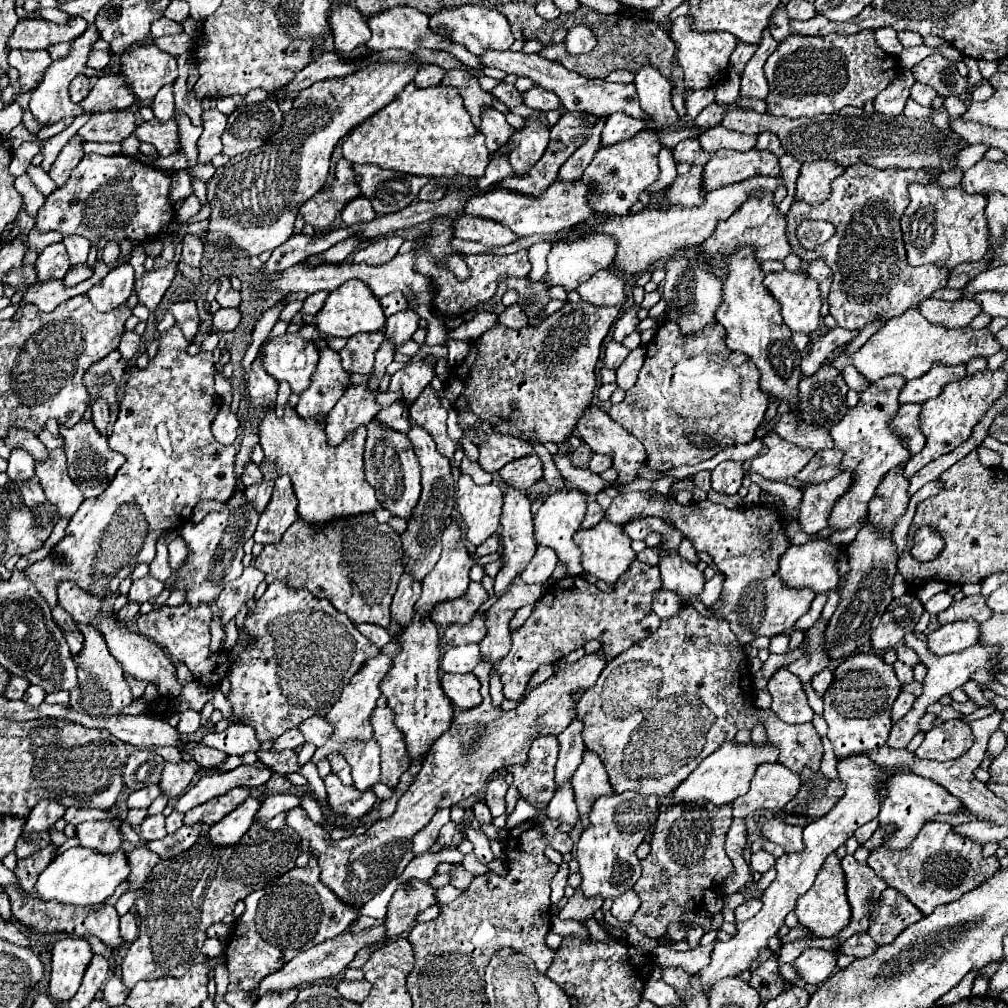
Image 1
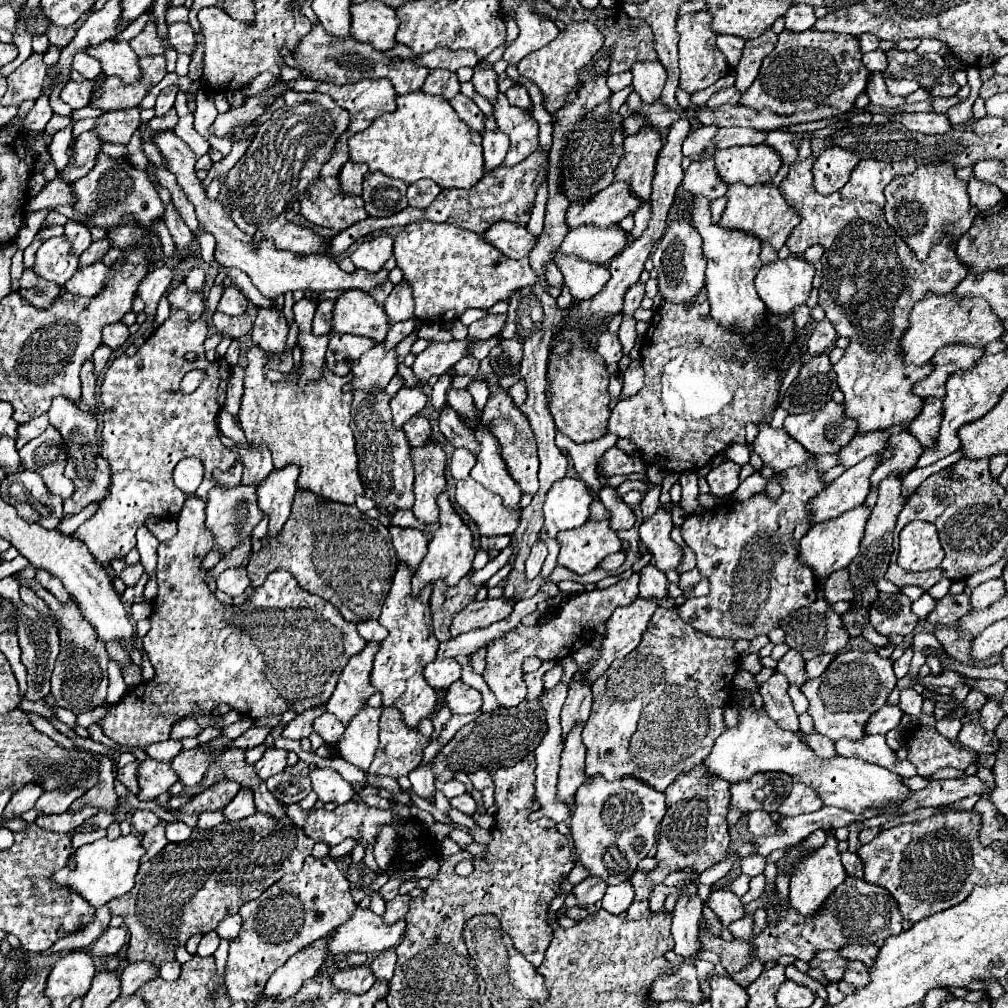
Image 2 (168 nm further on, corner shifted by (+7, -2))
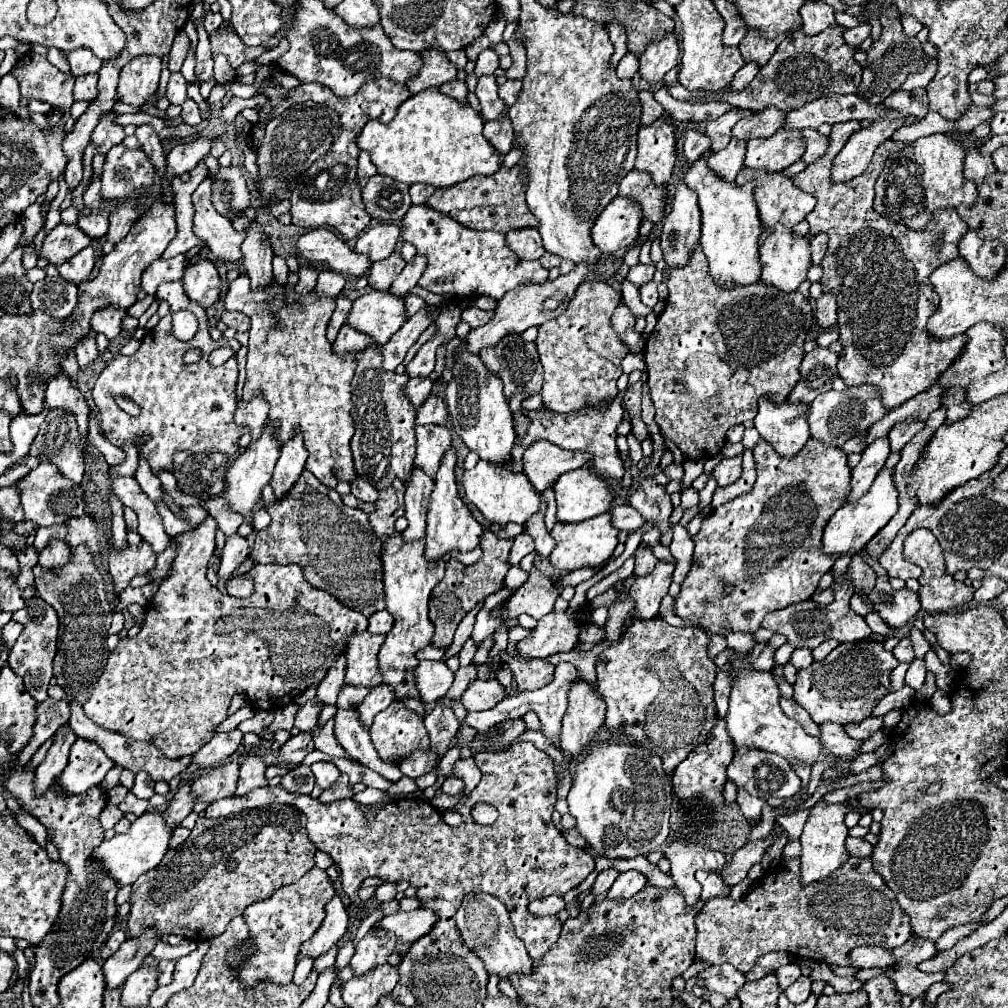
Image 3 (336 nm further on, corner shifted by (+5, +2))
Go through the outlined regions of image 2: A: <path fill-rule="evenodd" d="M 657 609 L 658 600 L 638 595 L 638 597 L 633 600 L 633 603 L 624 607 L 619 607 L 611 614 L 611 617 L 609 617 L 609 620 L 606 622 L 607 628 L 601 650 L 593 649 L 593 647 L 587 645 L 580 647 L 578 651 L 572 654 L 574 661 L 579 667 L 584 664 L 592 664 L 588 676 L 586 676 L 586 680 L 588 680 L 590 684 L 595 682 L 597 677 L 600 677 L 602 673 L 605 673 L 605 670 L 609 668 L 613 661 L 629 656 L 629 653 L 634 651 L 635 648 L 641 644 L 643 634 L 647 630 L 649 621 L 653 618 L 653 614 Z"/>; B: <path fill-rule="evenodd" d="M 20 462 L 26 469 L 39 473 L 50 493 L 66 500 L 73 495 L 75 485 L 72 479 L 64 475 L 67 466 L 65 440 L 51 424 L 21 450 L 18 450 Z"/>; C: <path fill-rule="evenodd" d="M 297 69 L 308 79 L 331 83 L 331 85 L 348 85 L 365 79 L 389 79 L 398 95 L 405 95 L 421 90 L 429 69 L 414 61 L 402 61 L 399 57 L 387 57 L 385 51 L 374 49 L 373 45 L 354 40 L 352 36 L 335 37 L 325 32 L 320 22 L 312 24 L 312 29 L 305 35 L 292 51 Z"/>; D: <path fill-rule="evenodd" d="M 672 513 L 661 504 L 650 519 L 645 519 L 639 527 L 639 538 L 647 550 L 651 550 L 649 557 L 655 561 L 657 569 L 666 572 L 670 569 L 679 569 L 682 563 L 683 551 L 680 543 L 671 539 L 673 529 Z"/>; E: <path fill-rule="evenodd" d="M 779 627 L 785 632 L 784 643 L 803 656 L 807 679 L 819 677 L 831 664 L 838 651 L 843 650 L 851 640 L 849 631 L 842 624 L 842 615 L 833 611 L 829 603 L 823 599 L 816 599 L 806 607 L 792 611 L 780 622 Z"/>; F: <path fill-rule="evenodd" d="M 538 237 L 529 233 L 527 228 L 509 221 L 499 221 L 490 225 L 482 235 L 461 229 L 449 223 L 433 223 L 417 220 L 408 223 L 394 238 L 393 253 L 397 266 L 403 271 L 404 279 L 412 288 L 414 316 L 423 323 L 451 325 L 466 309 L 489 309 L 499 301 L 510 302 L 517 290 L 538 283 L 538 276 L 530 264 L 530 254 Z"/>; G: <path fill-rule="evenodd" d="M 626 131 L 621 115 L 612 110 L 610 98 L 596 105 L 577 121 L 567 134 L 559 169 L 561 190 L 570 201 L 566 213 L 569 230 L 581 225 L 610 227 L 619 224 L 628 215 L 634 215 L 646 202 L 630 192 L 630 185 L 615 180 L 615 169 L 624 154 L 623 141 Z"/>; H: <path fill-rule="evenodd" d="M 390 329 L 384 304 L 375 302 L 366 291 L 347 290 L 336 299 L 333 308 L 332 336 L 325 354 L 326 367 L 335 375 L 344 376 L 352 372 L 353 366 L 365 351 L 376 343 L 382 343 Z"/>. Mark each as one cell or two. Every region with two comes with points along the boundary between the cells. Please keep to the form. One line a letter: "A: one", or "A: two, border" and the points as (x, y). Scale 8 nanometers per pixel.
A: one
B: one
C: one
D: one
E: two, border (835, 654), (826, 652), (805, 661)
F: two, border (481, 236), (510, 258), (518, 259), (525, 256), (529, 258)
G: two, border (615, 180), (587, 200), (575, 200), (571, 203)
H: two, border (332, 334), (337, 332), (368, 336), (376, 342)

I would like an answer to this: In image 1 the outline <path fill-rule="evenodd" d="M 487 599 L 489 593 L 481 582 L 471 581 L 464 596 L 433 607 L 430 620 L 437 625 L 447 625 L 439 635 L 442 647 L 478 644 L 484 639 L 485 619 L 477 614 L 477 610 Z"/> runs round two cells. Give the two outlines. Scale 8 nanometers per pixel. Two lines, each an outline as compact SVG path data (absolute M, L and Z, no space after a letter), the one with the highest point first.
M471 581L464 596L436 605L429 618L437 625L465 625L474 618L480 605L483 605L487 599L489 593L481 582Z
M474 614L469 623L465 625L448 625L440 637L440 644L449 646L460 646L469 644L478 644L484 639L486 630L485 619L480 614Z

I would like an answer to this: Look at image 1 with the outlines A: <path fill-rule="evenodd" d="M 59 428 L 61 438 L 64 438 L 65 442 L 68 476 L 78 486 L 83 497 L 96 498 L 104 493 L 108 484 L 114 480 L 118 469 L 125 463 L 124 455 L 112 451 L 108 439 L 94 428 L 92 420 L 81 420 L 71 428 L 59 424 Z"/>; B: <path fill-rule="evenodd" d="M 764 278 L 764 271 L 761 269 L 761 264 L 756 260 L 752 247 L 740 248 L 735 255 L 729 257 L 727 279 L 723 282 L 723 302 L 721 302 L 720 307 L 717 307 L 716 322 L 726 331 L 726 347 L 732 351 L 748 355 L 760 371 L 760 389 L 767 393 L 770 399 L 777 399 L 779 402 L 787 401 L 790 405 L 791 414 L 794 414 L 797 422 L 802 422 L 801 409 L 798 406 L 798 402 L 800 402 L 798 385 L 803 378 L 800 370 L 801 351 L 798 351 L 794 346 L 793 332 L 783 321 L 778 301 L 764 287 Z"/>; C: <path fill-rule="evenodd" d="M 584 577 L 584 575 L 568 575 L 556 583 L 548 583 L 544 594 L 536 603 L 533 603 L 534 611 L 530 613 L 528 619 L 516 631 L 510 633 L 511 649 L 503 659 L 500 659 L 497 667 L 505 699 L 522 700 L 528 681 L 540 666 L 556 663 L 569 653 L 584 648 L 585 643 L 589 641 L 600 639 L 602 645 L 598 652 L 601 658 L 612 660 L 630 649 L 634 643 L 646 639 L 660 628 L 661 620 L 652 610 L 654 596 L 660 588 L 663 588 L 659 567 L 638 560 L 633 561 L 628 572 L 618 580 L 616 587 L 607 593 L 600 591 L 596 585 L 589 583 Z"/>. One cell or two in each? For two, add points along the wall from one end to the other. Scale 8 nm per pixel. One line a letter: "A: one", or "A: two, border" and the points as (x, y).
A: one
B: one
C: one

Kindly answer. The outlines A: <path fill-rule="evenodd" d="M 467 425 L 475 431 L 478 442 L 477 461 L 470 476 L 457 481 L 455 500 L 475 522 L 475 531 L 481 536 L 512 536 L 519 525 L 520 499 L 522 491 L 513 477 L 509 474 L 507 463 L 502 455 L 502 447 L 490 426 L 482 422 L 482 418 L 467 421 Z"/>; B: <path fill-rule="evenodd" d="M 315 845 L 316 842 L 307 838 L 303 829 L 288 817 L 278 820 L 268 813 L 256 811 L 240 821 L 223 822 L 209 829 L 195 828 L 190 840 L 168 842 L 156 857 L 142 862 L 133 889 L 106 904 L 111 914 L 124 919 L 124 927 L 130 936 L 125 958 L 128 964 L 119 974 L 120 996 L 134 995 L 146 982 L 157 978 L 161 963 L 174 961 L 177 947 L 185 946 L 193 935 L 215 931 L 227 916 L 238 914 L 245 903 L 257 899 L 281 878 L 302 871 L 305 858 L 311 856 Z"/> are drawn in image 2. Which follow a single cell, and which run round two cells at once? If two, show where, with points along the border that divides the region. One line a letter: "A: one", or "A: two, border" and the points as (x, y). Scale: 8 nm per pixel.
A: two, border (469, 476), (480, 482), (487, 489), (495, 492), (507, 507), (519, 510)
B: two, border (128, 964), (139, 960), (152, 960), (159, 966)

